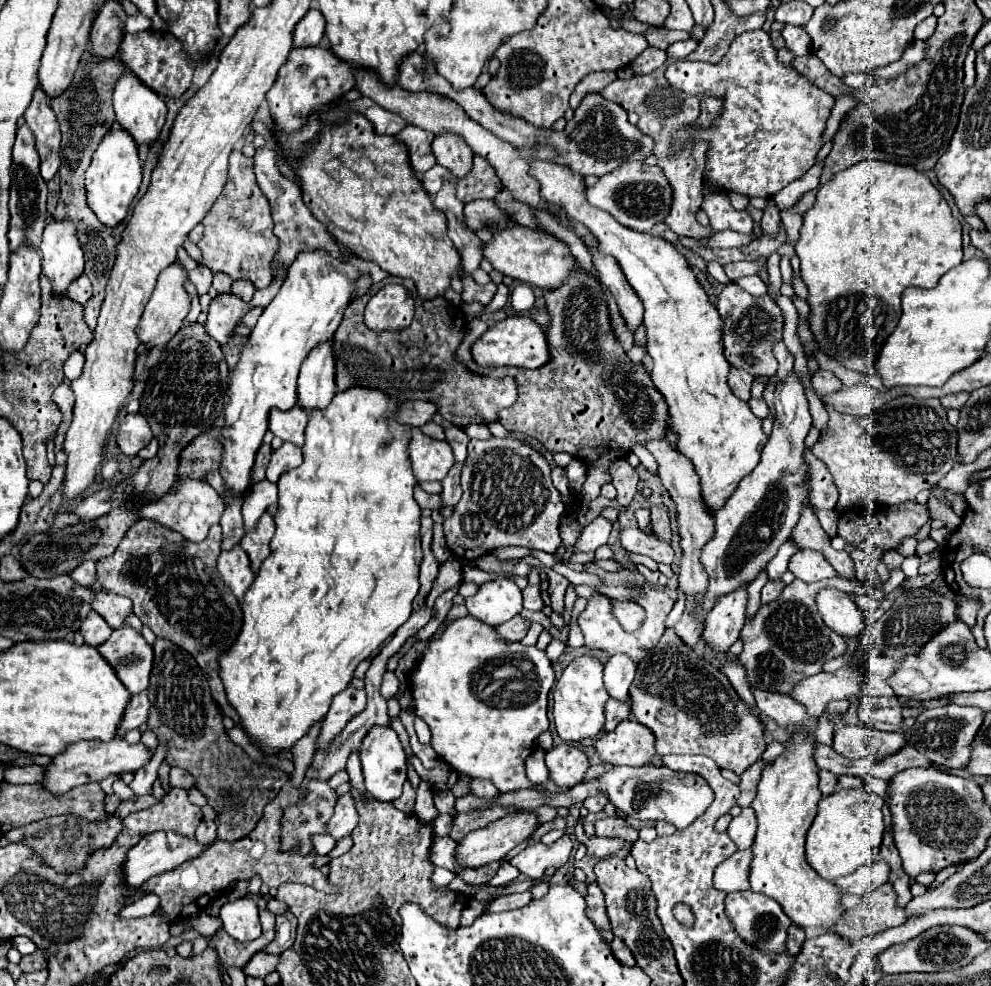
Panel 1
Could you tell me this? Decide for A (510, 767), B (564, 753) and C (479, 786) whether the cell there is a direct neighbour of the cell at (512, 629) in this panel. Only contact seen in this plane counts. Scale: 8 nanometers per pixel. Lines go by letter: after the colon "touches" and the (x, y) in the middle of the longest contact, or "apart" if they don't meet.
A: touches (503, 638)
B: apart
C: apart

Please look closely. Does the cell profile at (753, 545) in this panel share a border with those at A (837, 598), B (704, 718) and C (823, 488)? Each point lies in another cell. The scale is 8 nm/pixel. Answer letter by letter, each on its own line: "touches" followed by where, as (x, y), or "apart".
A: apart
B: touches (683, 640)
C: touches (807, 465)

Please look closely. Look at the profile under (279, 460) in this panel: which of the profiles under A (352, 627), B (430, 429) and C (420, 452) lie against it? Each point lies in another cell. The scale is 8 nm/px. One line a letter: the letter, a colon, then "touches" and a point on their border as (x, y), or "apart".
A: touches (294, 467)
B: apart
C: apart

